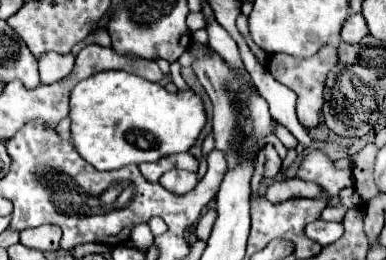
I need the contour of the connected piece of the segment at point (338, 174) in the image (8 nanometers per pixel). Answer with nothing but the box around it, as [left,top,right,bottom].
[297,150,353,196]

